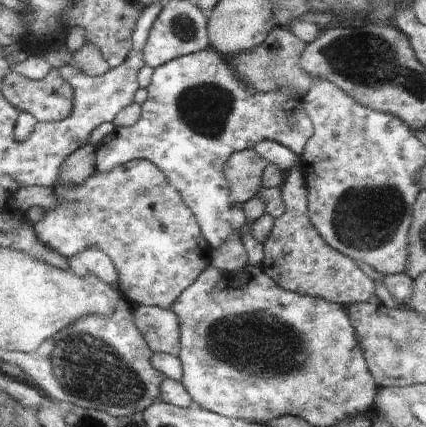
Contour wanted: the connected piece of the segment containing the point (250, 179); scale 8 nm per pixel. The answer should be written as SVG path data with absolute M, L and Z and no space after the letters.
M253 148L230 155L226 161L225 174L236 202L244 203L257 195L267 165L269 161Z

